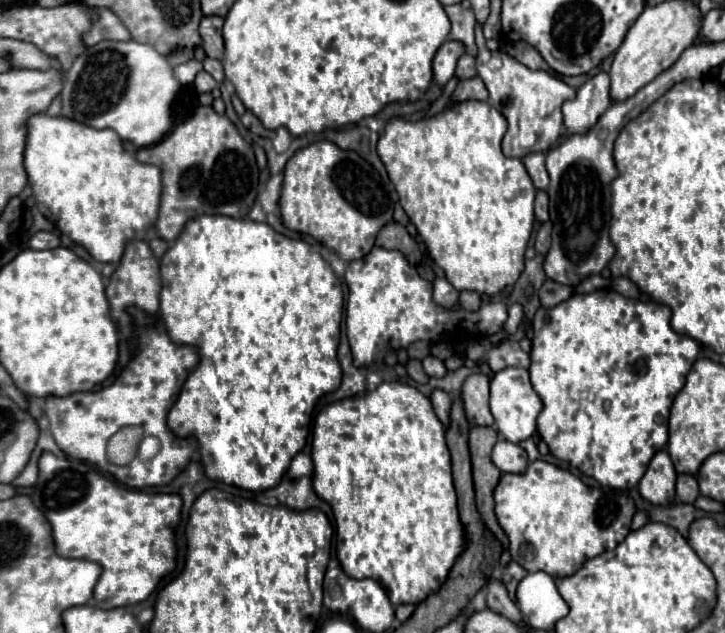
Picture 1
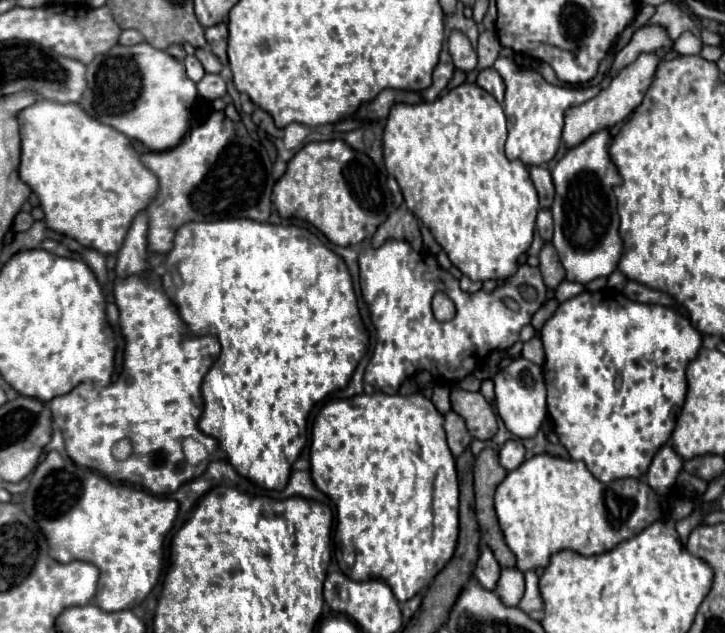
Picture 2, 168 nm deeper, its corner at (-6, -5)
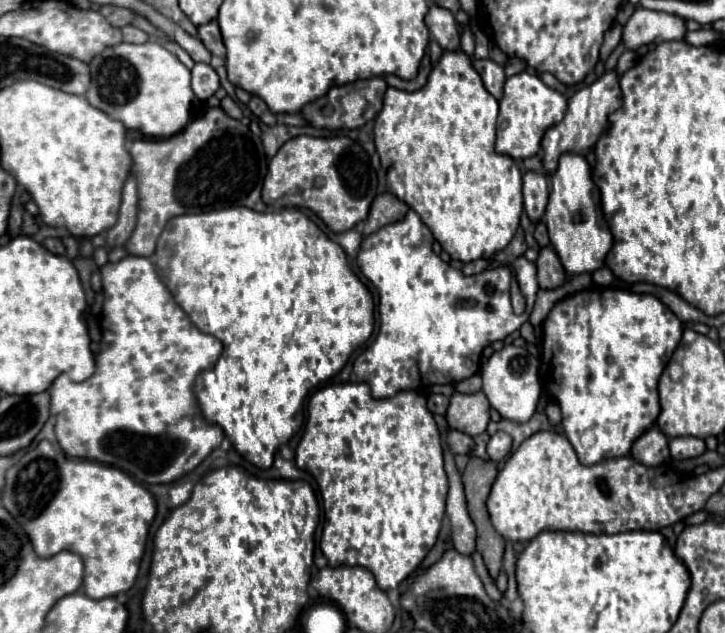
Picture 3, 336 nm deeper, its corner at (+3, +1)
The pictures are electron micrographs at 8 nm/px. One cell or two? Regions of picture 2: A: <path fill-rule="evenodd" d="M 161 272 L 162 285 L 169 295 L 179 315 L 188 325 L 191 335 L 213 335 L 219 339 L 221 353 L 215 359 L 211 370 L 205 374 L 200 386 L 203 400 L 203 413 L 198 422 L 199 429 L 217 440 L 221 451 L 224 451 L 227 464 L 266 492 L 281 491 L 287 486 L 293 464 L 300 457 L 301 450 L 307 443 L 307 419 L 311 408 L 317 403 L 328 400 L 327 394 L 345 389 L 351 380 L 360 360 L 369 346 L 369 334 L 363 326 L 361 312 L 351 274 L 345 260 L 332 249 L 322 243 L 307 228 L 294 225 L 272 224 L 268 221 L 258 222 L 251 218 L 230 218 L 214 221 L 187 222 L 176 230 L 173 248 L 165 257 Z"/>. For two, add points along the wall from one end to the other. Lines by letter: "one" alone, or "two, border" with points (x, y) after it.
A: one

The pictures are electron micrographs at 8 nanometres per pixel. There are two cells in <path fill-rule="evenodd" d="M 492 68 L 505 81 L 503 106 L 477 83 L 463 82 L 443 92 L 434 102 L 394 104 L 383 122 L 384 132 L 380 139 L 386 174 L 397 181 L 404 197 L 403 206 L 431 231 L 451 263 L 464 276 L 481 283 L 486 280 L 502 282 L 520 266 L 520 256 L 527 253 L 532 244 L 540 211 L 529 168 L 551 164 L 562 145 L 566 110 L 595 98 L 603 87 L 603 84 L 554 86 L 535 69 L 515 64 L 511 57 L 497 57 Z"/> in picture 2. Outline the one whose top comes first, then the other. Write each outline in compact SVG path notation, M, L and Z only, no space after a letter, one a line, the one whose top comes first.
M505 56L497 57L492 68L499 72L506 86L503 107L507 117L508 138L504 152L508 160L519 160L529 168L549 166L562 145L561 135L566 110L595 98L602 90L603 84L554 86L548 84L535 69L520 67L515 64L513 58Z
M463 82L460 86L442 93L434 102L422 101L421 103L403 103L398 102L390 108L390 111L383 122L384 132L380 142L385 158L386 174L393 176L403 193L403 206L409 209L417 219L420 219L421 225L425 226L433 234L436 242L441 245L446 252L451 263L473 281L486 280L504 281L520 266L520 256L527 253L527 249L532 244L533 233L536 230L536 218L540 211L537 190L530 177L529 167L519 160L508 160L504 152L504 146L508 138L507 117L504 113L504 107L497 102L496 98L487 92L477 83Z

